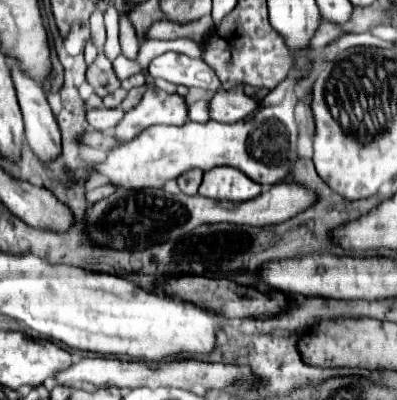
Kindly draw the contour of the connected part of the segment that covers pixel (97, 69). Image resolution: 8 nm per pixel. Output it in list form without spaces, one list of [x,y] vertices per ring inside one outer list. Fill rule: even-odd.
[[[99,51],[97,59],[87,67],[87,81],[91,83],[91,87],[99,97],[105,97],[121,87],[121,81],[117,79],[113,65],[103,51]]]

